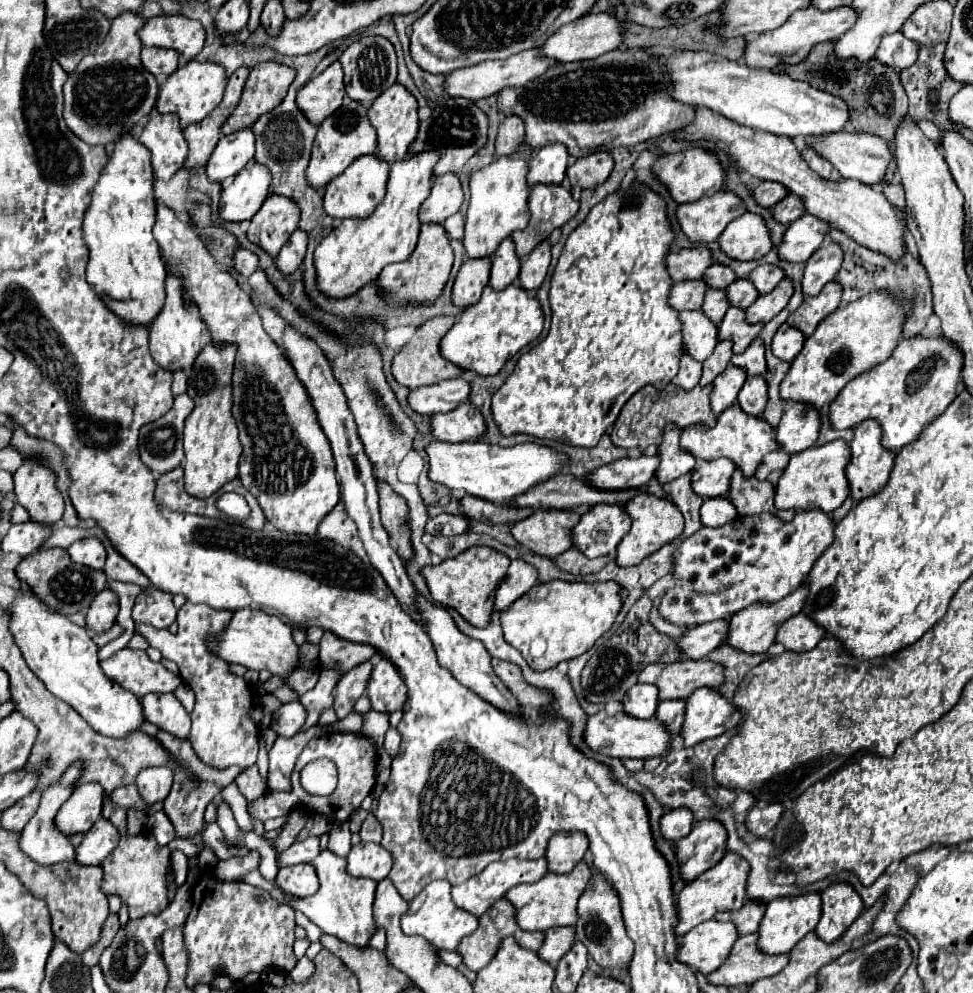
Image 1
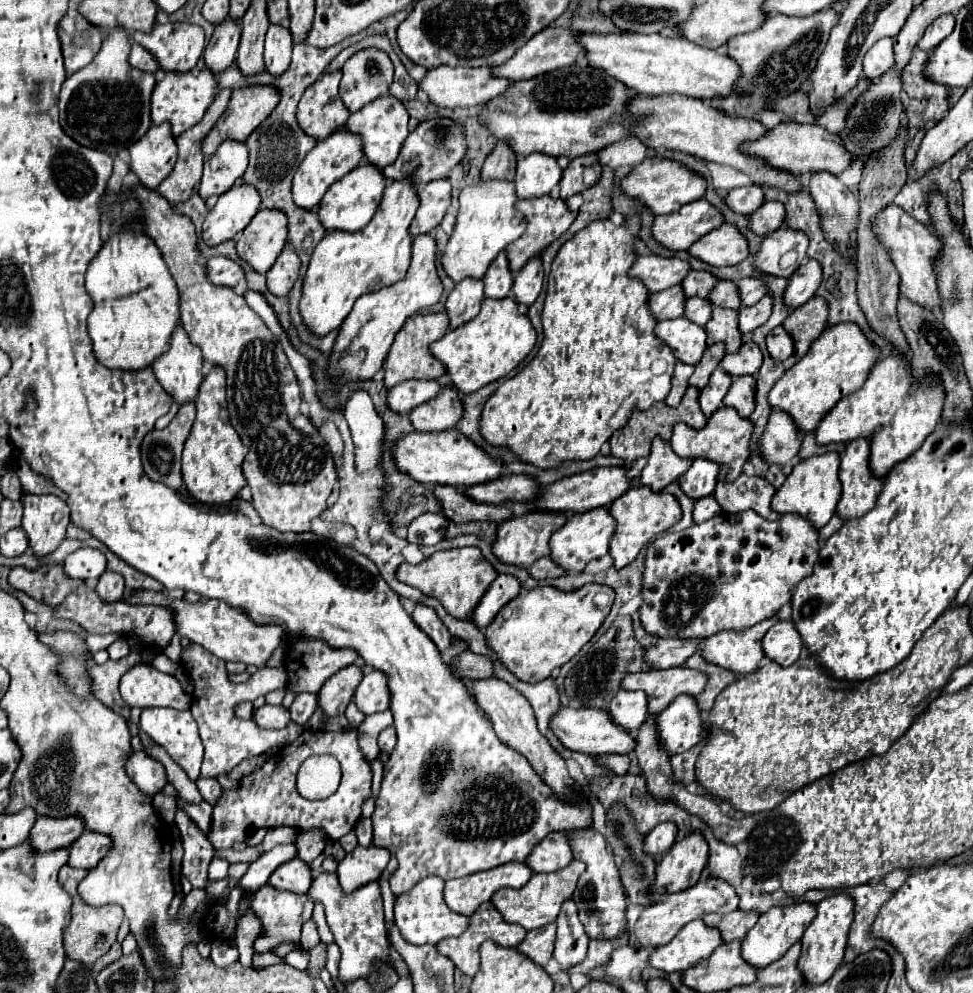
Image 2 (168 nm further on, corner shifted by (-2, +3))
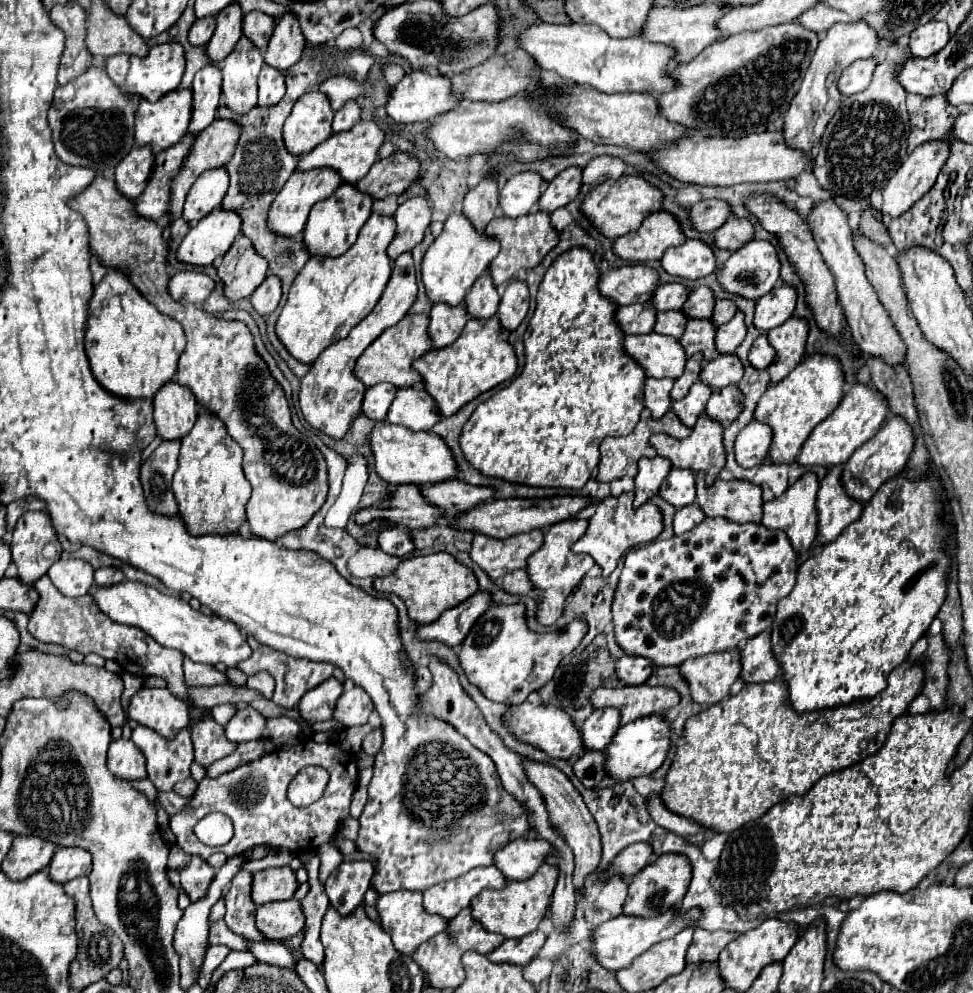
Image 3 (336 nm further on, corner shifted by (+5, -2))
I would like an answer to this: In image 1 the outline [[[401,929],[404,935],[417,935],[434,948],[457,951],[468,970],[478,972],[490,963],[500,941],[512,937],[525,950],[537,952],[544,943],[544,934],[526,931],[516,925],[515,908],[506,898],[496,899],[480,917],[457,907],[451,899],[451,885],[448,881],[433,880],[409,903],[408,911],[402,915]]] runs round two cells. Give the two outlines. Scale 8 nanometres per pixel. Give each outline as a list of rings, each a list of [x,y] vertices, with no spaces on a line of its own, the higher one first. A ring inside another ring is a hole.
[[[433,880],[409,903],[408,911],[402,915],[401,929],[404,935],[417,935],[434,948],[457,951],[461,938],[469,936],[477,928],[478,917],[457,907],[451,899],[451,885],[448,881]]]
[[[506,898],[496,899],[496,902],[493,902],[492,906],[489,906],[488,910],[478,917],[478,923],[476,930],[472,934],[461,938],[457,948],[457,953],[460,955],[462,963],[472,972],[482,970],[484,966],[490,963],[496,950],[498,950],[498,946],[500,946],[500,941],[504,938],[512,937],[520,947],[532,952],[540,950],[541,943],[544,943],[543,932],[526,931],[516,925],[515,908]]]

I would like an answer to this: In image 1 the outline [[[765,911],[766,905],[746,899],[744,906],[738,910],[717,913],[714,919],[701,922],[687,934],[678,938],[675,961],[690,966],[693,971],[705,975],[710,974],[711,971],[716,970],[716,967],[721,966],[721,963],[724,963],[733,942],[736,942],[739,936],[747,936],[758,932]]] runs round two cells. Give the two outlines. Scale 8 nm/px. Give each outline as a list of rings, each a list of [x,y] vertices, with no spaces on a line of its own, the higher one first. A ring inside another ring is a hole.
[[[746,899],[744,906],[735,911],[717,913],[714,919],[719,922],[732,922],[738,936],[747,936],[758,932],[760,921],[766,911],[766,905]]]
[[[706,920],[678,938],[675,961],[690,966],[693,971],[710,974],[724,963],[738,937],[732,922]]]

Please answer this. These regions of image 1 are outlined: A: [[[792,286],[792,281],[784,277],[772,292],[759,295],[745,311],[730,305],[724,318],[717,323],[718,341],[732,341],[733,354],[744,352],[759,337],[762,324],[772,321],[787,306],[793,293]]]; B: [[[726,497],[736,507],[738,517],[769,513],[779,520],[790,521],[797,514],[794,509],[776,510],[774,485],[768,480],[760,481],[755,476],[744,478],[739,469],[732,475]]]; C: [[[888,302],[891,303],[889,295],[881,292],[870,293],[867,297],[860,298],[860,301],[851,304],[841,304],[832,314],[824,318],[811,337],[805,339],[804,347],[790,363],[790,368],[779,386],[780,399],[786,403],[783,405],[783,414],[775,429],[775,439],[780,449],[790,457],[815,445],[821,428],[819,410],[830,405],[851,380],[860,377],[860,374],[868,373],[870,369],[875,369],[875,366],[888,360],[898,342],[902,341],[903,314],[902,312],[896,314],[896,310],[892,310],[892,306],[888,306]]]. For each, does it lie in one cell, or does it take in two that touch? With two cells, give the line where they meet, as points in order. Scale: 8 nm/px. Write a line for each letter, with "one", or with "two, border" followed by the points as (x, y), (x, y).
A: two, border (745, 311), (744, 319), (746, 321), (753, 324), (761, 324)
B: one
C: two, border (786, 402), (791, 400), (799, 401), (802, 404), (811, 405), (818, 411)

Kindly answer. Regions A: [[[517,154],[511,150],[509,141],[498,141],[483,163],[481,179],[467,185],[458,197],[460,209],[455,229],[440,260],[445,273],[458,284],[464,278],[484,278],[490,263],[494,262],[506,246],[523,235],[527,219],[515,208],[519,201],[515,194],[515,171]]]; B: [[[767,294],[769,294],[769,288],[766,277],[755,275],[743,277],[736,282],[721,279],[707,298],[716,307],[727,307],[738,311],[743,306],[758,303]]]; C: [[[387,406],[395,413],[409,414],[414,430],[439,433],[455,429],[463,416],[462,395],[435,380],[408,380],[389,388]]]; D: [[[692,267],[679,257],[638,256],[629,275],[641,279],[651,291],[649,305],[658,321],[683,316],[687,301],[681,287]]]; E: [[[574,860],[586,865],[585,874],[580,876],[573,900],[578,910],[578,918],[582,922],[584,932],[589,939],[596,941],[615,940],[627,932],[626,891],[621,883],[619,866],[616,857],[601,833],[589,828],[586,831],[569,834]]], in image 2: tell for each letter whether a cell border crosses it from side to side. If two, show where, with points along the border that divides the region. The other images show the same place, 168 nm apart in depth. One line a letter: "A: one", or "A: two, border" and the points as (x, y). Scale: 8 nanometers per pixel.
A: two, border (481, 178), (507, 178), (512, 180)
B: two, border (735, 282), (738, 294), (742, 306)
C: two, border (446, 387), (432, 398), (413, 407), (409, 413)
D: two, border (680, 285), (676, 284), (667, 289), (651, 293)
E: one

